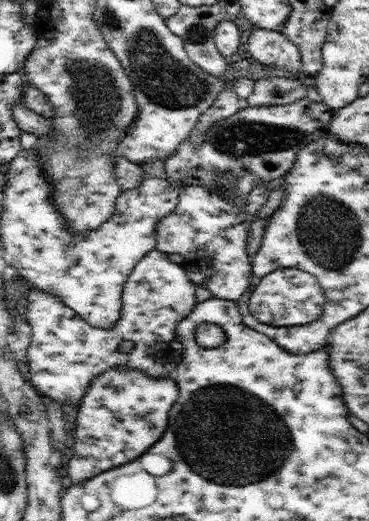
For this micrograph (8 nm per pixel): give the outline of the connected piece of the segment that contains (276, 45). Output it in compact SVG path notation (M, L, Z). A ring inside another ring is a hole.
M254 27L245 46L252 58L264 66L282 69L295 76L301 69L298 47L280 31Z

